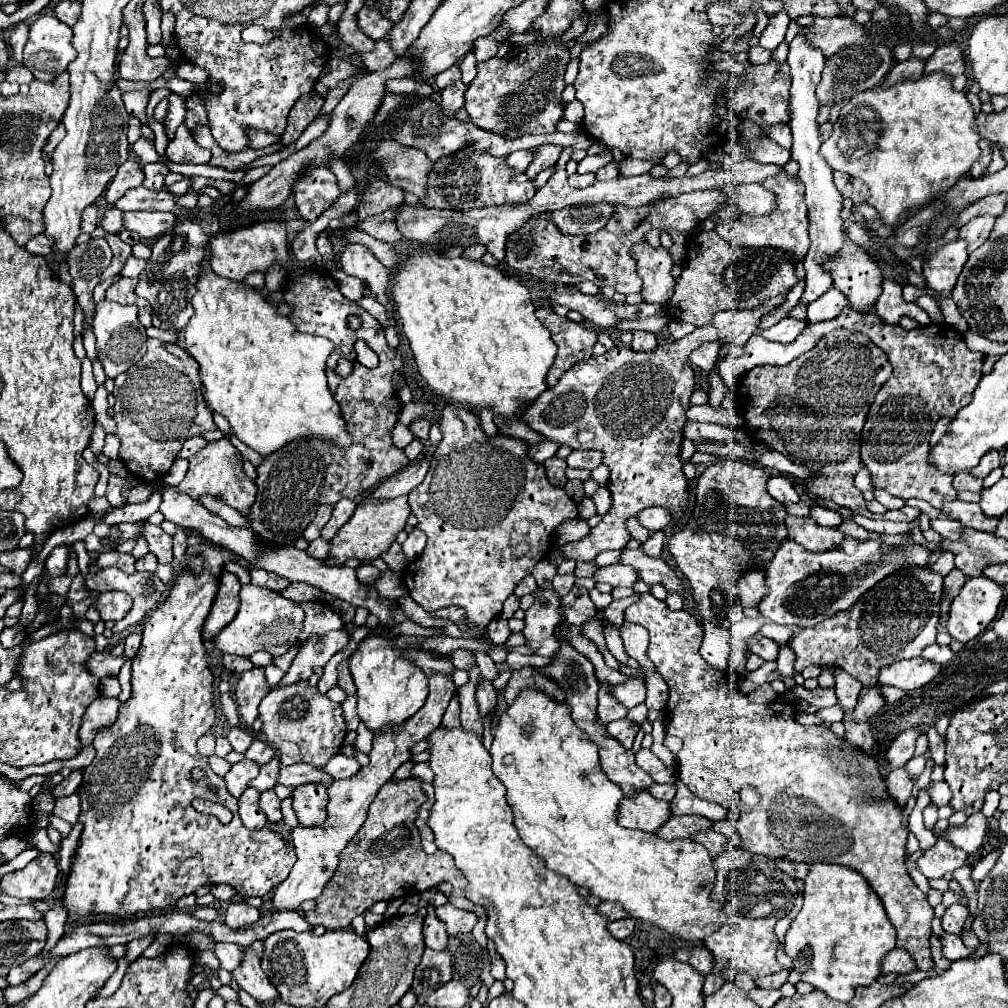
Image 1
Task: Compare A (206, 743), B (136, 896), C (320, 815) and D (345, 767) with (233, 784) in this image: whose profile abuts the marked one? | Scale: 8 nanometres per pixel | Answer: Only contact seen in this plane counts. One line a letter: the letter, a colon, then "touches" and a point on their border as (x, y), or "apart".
A: apart
B: touches (227, 790)
C: apart
D: apart

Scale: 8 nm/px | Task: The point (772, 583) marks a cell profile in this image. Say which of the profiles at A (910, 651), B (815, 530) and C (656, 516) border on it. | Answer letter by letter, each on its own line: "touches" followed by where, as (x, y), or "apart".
A: touches (864, 592)
B: touches (799, 545)
C: apart

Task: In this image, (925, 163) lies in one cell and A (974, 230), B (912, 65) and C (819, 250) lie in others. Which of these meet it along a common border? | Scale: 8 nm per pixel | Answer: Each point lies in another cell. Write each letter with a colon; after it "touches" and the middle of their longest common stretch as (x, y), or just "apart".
A: apart
B: touches (901, 81)
C: touches (823, 157)

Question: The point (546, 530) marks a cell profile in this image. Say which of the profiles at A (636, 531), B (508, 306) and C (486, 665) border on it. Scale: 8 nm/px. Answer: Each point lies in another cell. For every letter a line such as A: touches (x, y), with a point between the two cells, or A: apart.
A: apart
B: touches (462, 405)
C: apart

